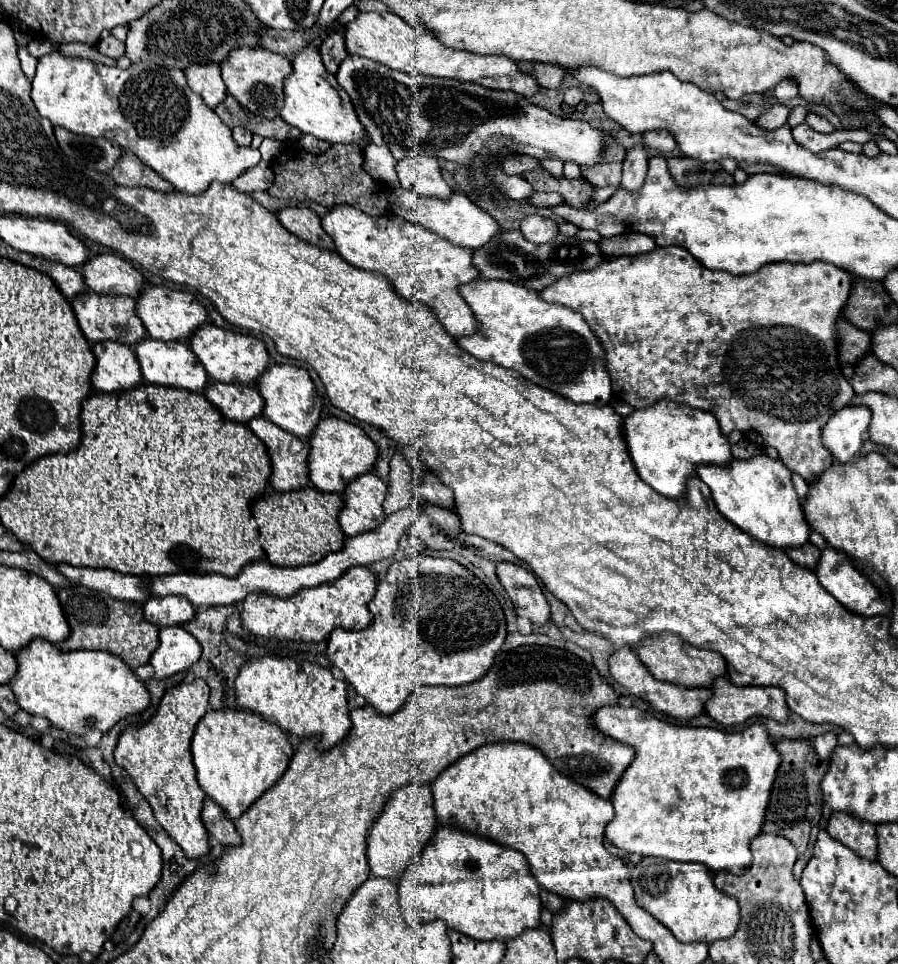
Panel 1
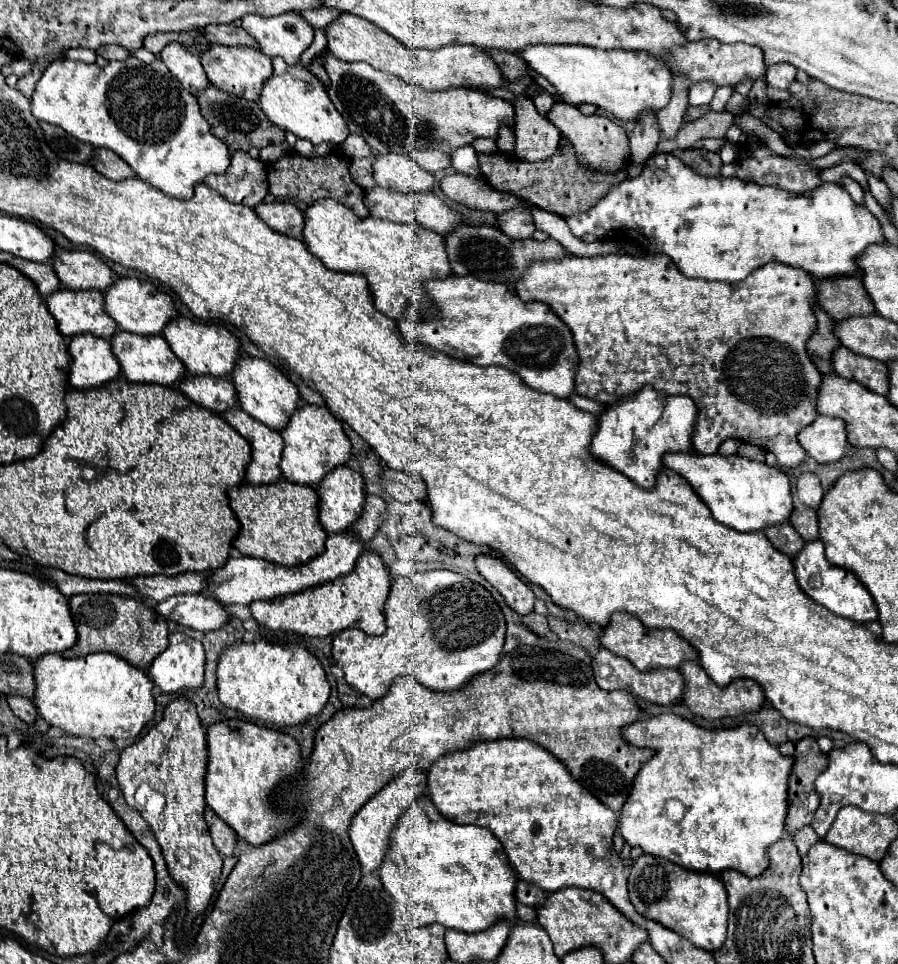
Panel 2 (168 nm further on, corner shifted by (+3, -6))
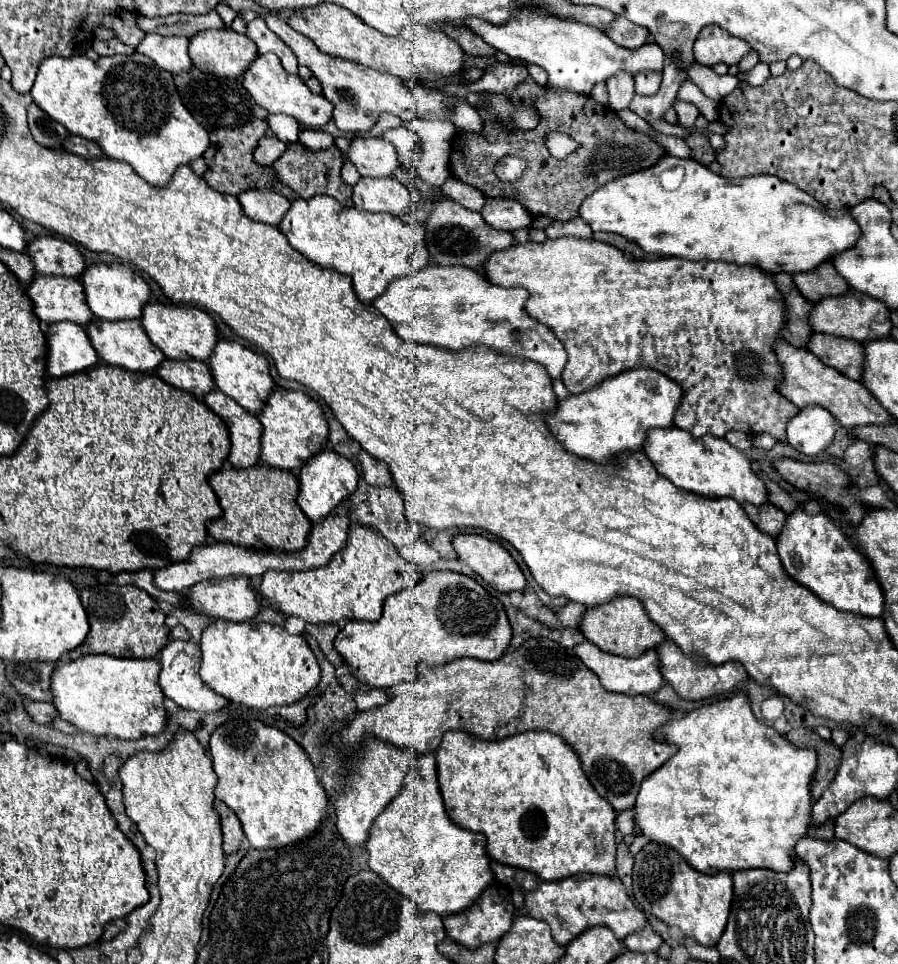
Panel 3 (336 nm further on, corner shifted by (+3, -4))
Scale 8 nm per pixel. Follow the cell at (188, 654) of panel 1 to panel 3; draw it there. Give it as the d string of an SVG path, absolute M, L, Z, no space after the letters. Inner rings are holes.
M172 640L162 652L160 652L160 664L162 664L162 672L160 672L160 686L166 698L174 700L180 708L184 710L196 710L196 712L218 712L222 710L228 700L216 692L212 692L212 688L202 682L202 678L198 676L198 668L200 668L200 648L194 642L184 642L184 640Z

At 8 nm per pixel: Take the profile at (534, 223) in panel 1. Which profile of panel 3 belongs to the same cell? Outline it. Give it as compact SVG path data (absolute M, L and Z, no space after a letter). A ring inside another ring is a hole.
M486 198L480 214L492 228L508 232L516 228L526 228L532 222L530 214L520 206L520 202L510 198Z

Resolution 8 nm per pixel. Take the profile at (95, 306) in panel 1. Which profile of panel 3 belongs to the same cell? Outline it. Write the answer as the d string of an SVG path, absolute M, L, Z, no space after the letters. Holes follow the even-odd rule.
M36 274L26 288L26 294L32 300L34 314L44 324L68 320L84 326L94 318L84 302L84 288L78 278Z

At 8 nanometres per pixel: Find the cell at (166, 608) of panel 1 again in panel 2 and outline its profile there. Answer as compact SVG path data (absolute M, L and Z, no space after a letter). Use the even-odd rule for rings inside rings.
M180 594L156 604L154 608L164 620L188 626L192 630L216 630L228 622L228 612L216 600L204 594Z

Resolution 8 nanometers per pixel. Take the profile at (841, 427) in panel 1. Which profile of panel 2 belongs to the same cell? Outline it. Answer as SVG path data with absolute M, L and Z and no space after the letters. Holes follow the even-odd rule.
M818 416L818 420L814 420L808 428L800 430L798 440L808 456L812 456L818 464L838 462L848 446L846 424L840 418Z

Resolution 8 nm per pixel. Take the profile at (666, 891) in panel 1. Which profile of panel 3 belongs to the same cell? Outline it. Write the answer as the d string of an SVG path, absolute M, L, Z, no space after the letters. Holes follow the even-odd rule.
M648 842L634 860L634 900L642 910L702 946L716 946L730 914L732 874L720 872L710 876L698 872L674 848L658 842Z

